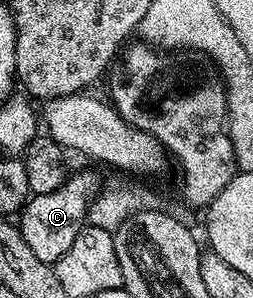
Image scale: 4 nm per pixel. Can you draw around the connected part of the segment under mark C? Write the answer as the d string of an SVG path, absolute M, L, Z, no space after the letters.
M82 171L79 175L71 174L60 185L60 189L35 195L27 202L20 212L22 236L24 241L28 241L32 253L40 257L40 261L53 265L60 257L64 257L64 253L68 253L72 241L76 241L82 228L87 226L90 204L99 191L97 177L90 171Z

